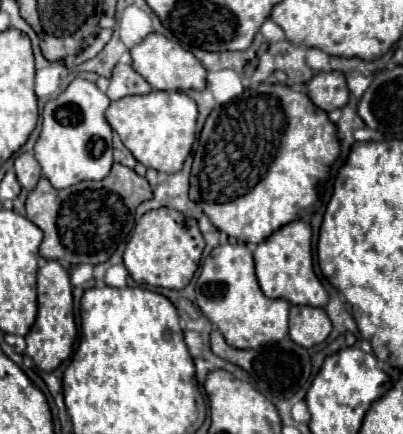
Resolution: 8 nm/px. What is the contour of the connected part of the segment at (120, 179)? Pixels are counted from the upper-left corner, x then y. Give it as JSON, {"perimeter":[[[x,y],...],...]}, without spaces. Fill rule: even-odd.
{"perimeter":[[[113,164],[111,174],[99,182],[81,182],[65,190],[51,188],[47,178],[39,178],[35,190],[29,192],[25,210],[27,218],[39,226],[45,234],[39,254],[45,260],[57,260],[63,266],[91,264],[97,266],[107,262],[107,258],[125,242],[135,228],[135,208],[153,196],[151,186],[145,178],[137,176],[131,168]],[[79,226],[79,240],[77,240]],[[53,234],[53,238],[49,238]]]}

